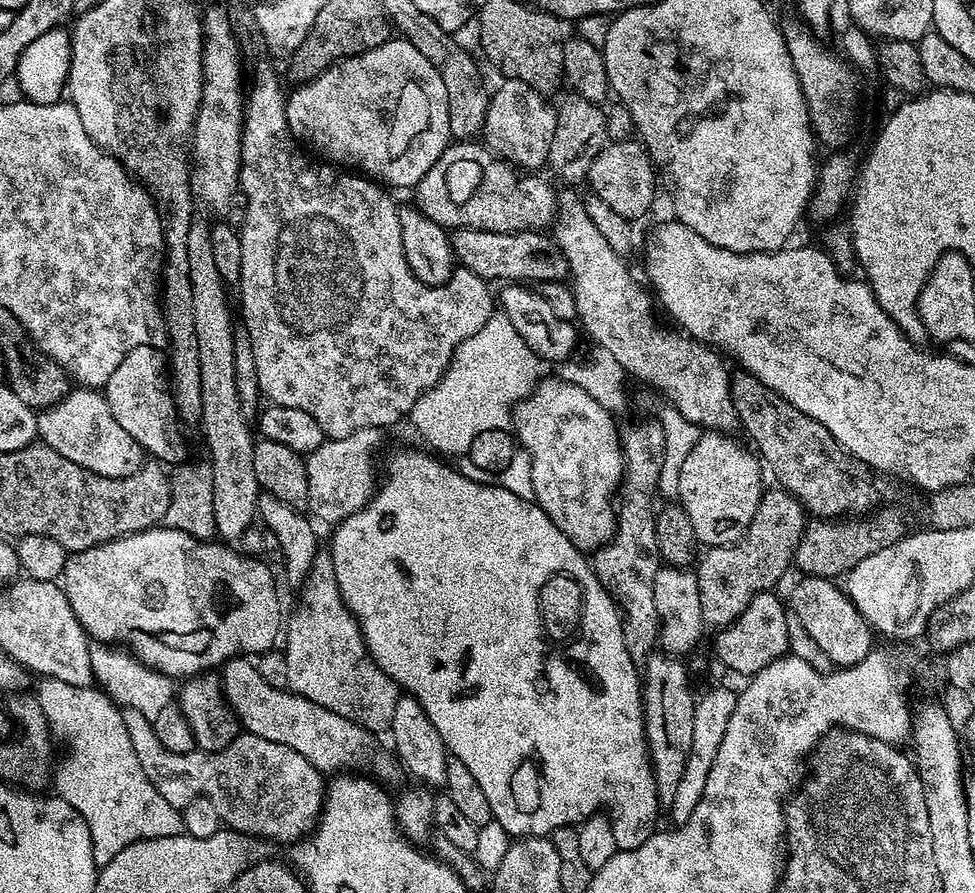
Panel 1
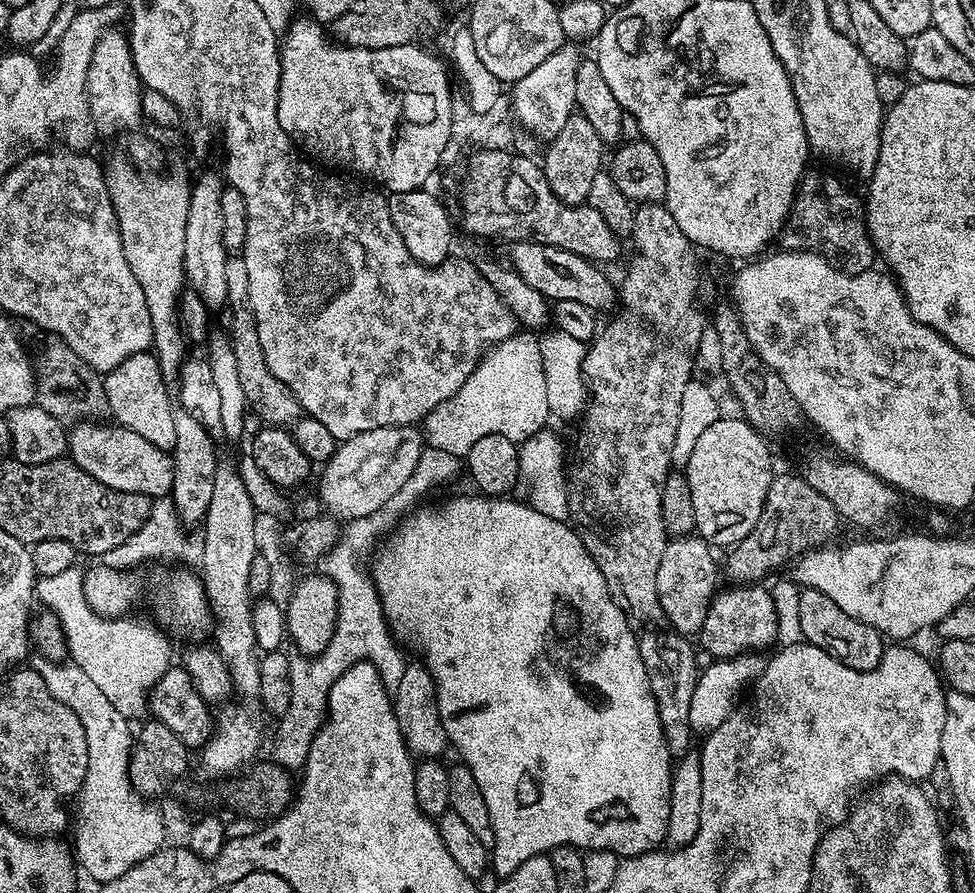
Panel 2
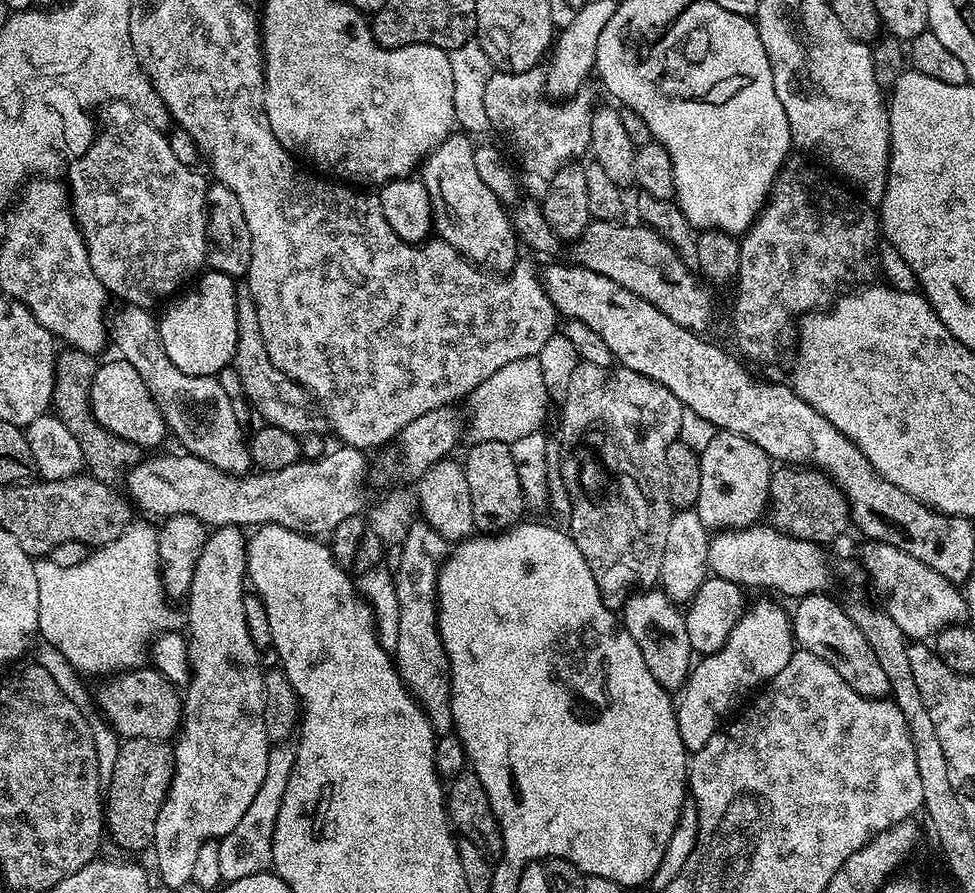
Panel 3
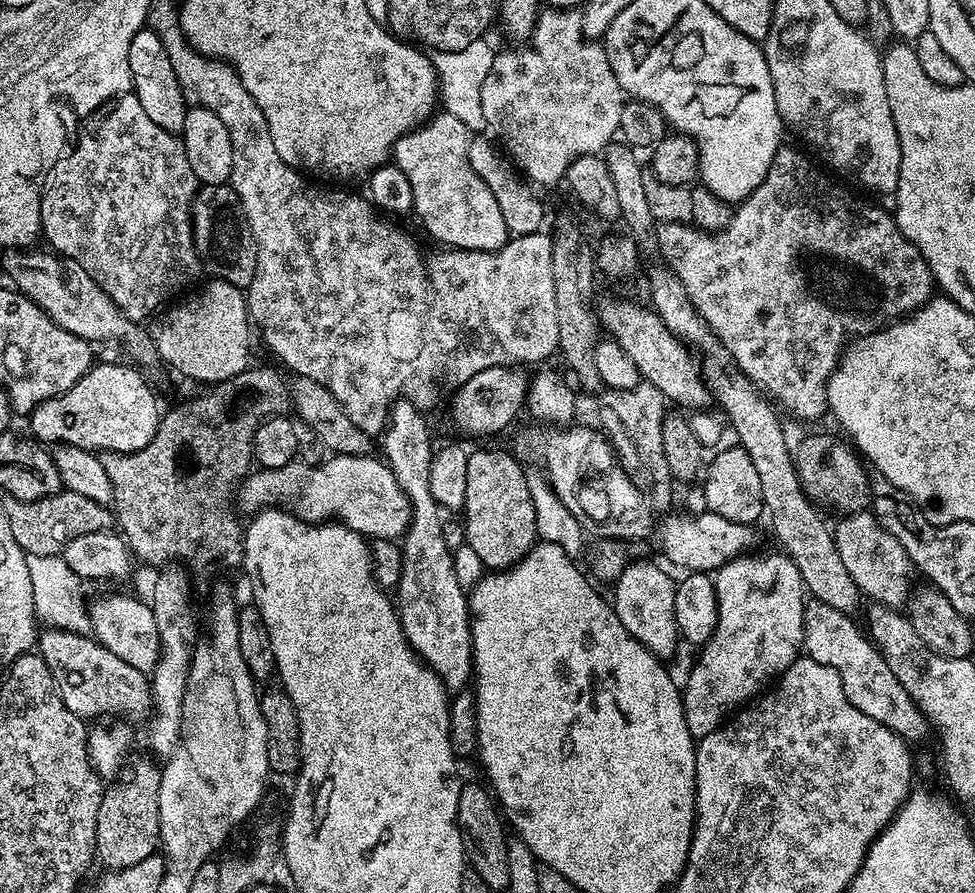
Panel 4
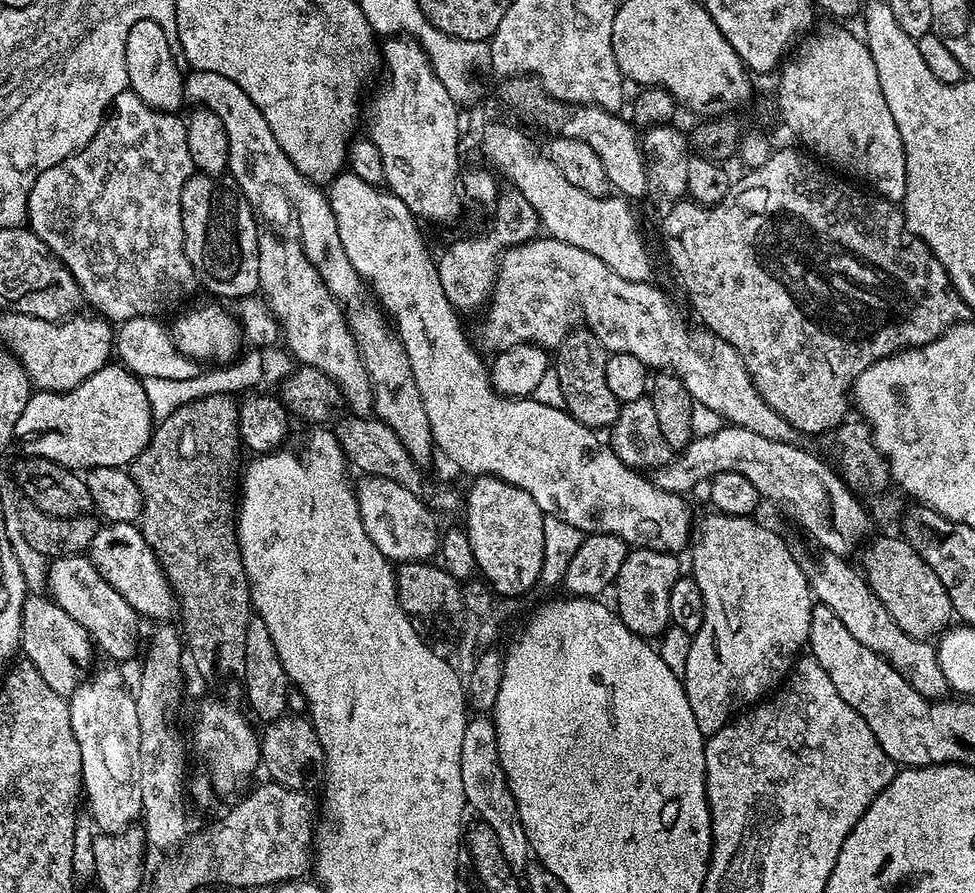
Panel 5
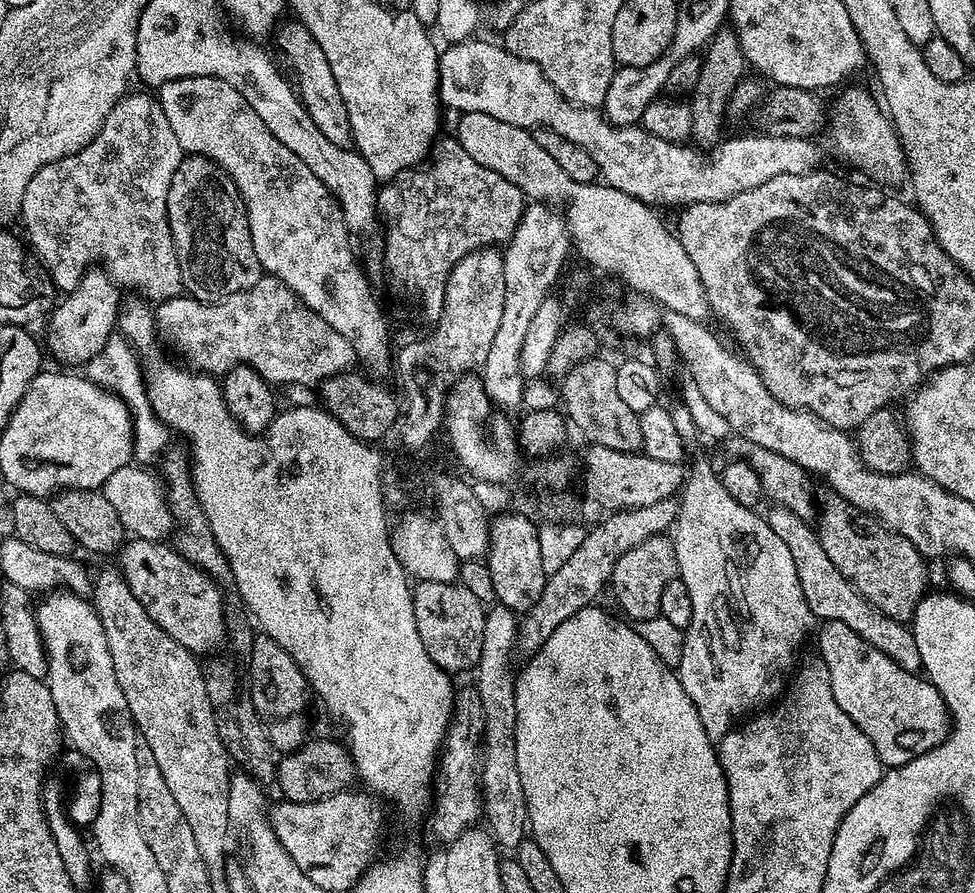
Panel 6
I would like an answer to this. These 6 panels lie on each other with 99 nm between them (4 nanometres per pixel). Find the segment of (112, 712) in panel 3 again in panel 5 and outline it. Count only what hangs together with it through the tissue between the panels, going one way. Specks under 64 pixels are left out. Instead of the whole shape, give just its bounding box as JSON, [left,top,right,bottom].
[19,595,94,698]

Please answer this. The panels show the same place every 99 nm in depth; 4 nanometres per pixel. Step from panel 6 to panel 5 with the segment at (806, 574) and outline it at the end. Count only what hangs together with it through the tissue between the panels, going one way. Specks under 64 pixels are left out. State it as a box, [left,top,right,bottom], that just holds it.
[808,551,950,702]

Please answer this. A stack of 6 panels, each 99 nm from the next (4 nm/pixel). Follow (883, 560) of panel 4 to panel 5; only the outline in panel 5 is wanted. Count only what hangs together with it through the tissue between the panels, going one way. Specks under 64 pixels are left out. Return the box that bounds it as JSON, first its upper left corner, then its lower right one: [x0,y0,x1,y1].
[654,426,873,557]

